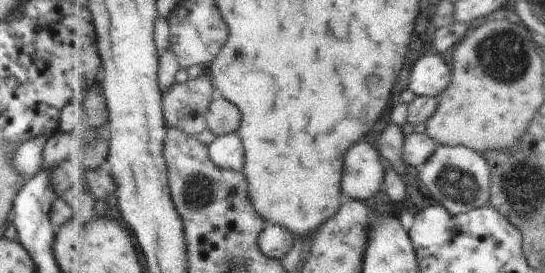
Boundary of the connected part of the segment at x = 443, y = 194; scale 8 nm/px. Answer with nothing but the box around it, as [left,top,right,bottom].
[420,145,493,214]

